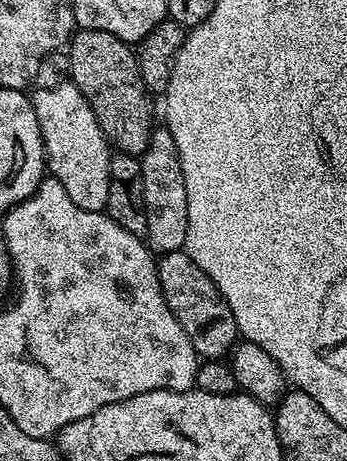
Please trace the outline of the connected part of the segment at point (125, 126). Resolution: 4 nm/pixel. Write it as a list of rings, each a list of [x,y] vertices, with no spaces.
[[[78,30],[67,44],[68,51],[68,78],[87,97],[106,139],[117,151],[140,157],[151,141],[155,124],[151,93],[143,85],[134,48],[111,33]]]

